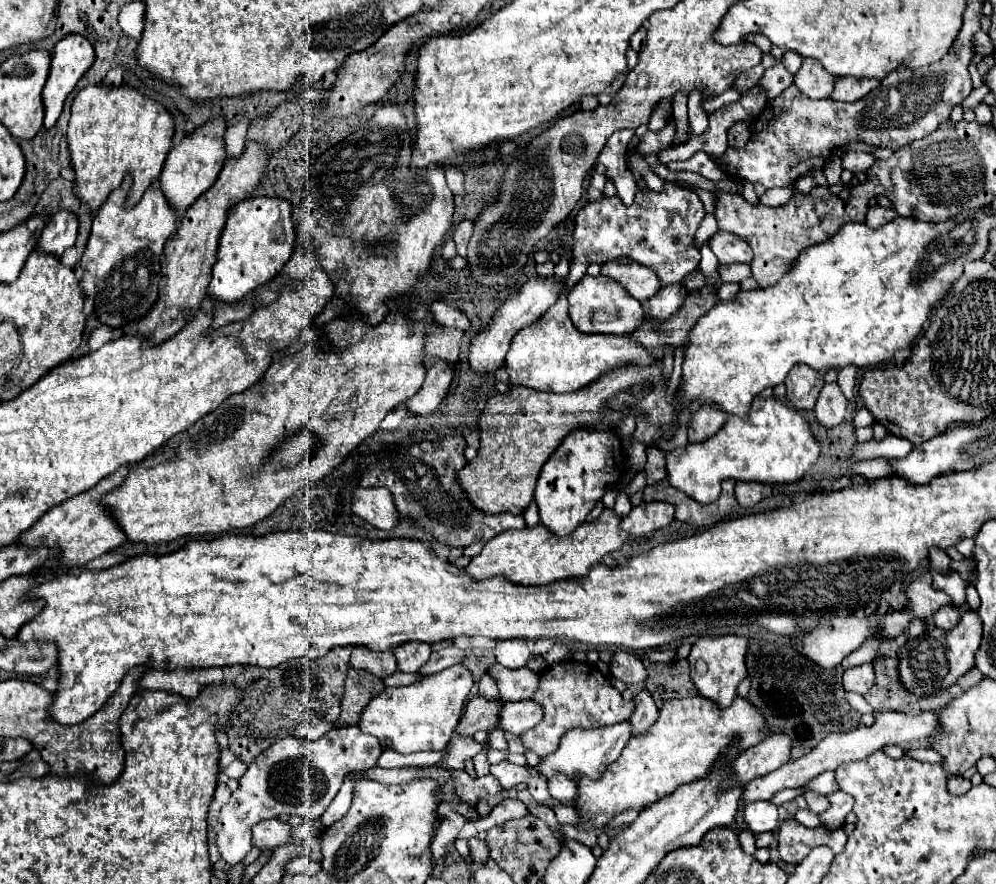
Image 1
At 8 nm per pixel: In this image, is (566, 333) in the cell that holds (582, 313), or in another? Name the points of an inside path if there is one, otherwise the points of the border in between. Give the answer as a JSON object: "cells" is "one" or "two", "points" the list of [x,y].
{"cells":"two","points":[[567,293],[569,317],[571,318],[573,325],[575,325],[575,327],[579,329],[579,331],[588,334],[609,334],[618,336],[632,335]]}

